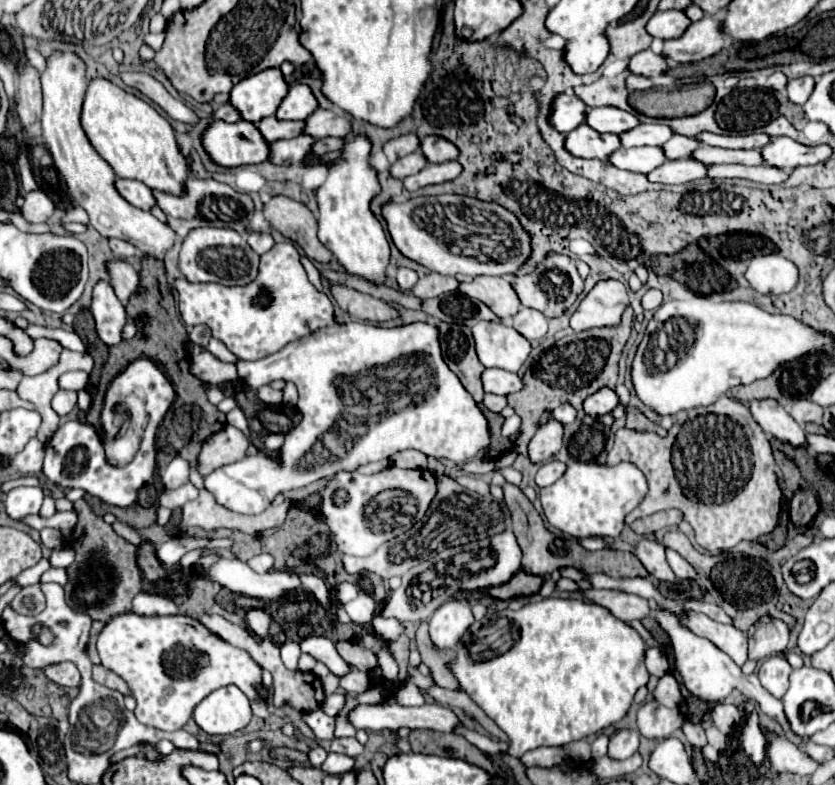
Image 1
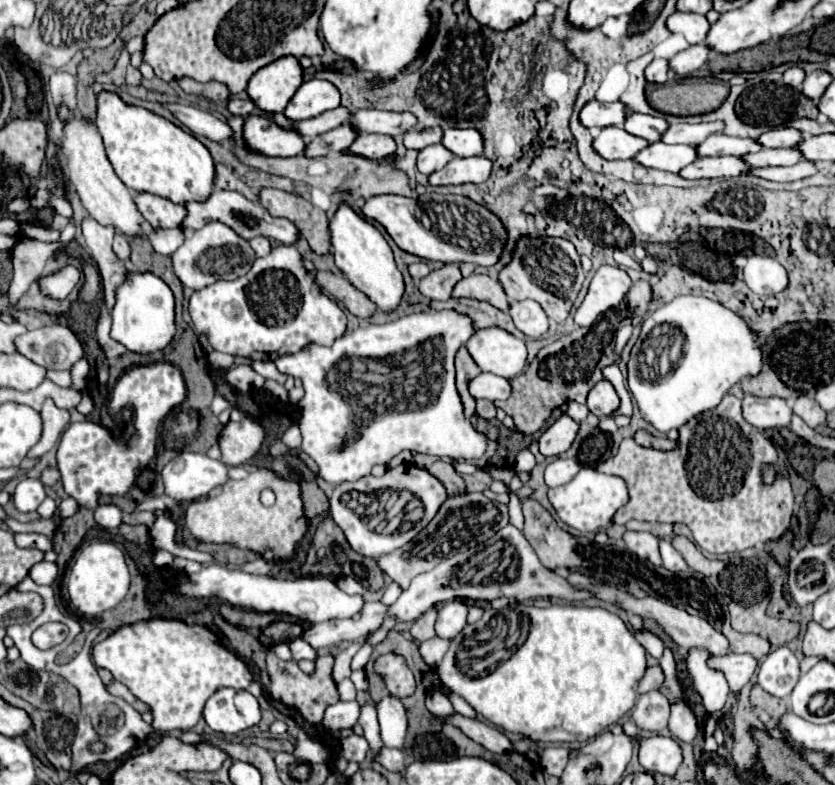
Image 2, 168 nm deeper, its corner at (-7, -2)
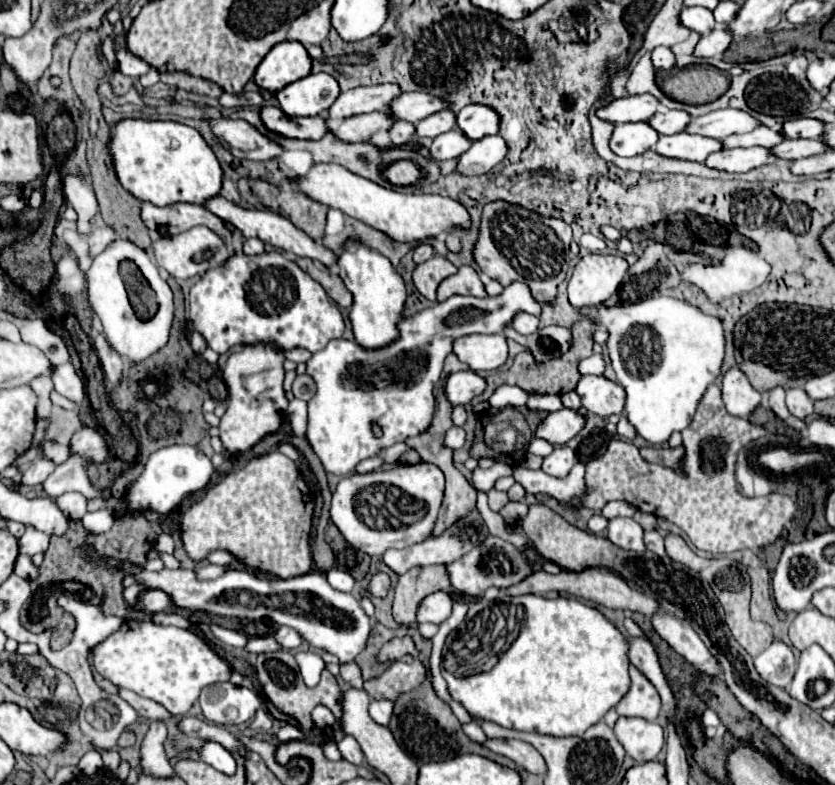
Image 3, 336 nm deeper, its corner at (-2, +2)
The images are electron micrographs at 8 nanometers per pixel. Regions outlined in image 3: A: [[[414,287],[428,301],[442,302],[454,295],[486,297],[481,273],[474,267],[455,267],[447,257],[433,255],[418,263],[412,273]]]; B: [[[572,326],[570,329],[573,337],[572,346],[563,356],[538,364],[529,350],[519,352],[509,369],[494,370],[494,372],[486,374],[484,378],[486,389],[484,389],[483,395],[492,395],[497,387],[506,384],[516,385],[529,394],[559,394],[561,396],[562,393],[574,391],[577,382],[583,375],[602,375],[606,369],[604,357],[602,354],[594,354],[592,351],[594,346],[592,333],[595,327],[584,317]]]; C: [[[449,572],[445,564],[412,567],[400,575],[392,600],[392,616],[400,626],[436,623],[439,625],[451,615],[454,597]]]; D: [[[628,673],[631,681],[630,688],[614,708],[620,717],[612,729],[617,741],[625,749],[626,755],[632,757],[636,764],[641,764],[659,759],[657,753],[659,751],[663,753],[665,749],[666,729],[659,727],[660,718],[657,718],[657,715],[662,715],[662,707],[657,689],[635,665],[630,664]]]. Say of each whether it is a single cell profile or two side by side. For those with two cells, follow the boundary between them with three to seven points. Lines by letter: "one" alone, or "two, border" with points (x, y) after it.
A: two, border (458, 270), (447, 276), (437, 286), (435, 291), (436, 301)
B: two, border (593, 354), (583, 358), (576, 366), (582, 375)
C: two, border (450, 594), (442, 590), (428, 593), (418, 603), (415, 610), (416, 623)
D: two, border (620, 716), (641, 716), (647, 720), (658, 721)

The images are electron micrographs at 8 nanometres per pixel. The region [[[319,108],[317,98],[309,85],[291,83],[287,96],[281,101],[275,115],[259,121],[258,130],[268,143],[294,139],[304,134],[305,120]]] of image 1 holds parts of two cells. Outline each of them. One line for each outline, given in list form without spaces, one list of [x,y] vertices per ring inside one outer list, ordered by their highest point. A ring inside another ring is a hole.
[[[291,83],[287,96],[279,104],[274,116],[285,121],[306,120],[317,108],[319,103],[309,85]]]
[[[271,115],[259,121],[258,130],[261,131],[262,138],[270,144],[283,139],[299,137],[304,134],[305,124],[305,120],[285,121]]]

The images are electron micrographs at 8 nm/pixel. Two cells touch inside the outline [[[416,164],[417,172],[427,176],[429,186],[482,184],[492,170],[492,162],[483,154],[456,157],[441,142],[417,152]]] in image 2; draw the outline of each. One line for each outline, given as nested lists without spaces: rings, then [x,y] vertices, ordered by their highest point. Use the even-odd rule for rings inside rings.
[[[441,142],[425,147],[422,151],[417,152],[417,172],[425,176],[430,176],[446,166],[453,159],[453,154],[445,149]]]
[[[483,154],[467,158],[453,156],[444,168],[427,176],[427,184],[429,186],[482,184],[488,180],[491,170],[492,162],[483,157]]]

